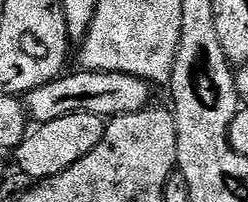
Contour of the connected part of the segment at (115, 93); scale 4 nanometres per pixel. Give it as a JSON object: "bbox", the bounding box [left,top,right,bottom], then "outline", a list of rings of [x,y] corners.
{"bbox":[27,69,150,124],"outline":[[[81,69],[79,73],[68,74],[65,78],[64,75],[58,76],[27,95],[27,117],[36,124],[58,120],[67,114],[97,114],[100,118],[111,120],[123,114],[138,112],[149,105],[150,86],[143,78],[105,70]]]}

